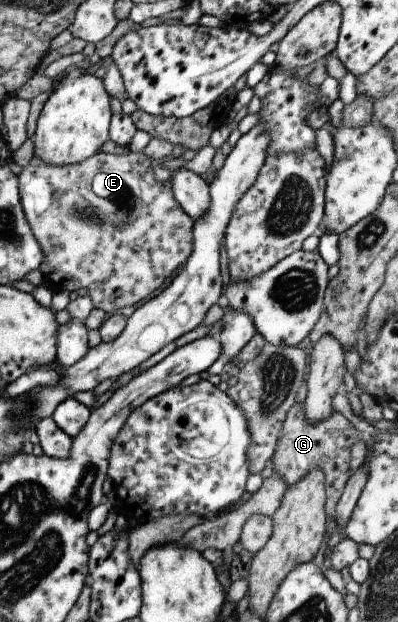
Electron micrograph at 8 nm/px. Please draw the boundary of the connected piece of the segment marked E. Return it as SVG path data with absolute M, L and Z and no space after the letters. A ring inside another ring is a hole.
M98 151L89 158L72 165L32 166L28 164L16 175L16 179L24 221L30 227L32 237L36 238L36 243L38 243L40 251L42 251L42 261L38 265L38 270L52 290L60 286L68 293L77 291L80 288L87 289L87 295L90 297L94 308L100 309L104 313L114 313L114 311L118 311L122 307L136 305L140 299L148 297L156 287L160 287L164 283L166 277L170 277L178 269L178 266L182 267L188 261L188 255L192 251L193 221L176 203L171 190L170 179L162 182L162 184L154 179L150 159L144 155L143 151L129 151L120 155Z

